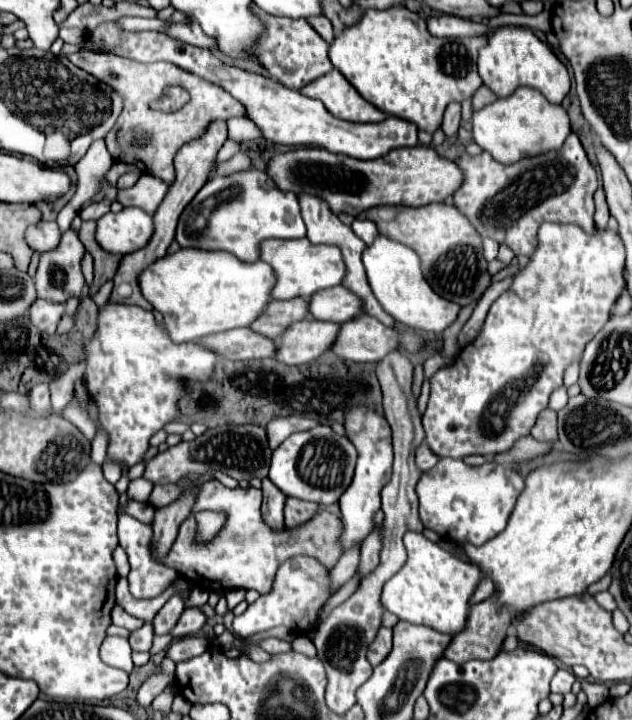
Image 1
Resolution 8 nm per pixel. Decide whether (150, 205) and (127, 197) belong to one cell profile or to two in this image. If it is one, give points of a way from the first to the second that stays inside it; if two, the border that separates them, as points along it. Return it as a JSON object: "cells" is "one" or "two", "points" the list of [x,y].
{"cells":"one","points":[[140,193]]}

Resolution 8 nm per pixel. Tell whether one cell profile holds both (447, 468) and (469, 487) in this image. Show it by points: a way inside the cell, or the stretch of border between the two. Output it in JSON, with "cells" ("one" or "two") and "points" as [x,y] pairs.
{"cells":"one","points":[[457,478]]}

